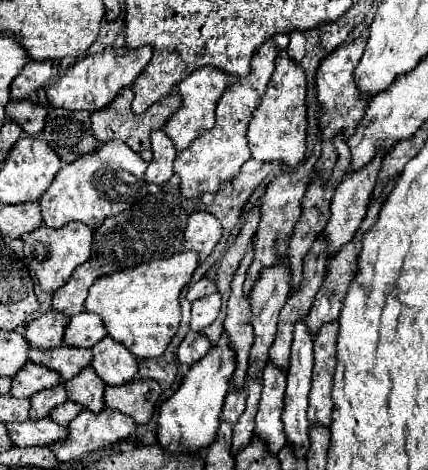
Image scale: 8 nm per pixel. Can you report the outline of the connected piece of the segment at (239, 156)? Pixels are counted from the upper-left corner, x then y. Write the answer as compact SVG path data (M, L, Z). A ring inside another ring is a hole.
M272 40L264 42L252 58L250 74L246 74L246 78L238 78L222 94L215 111L216 113L222 113L222 116L218 115L216 117L214 128L204 132L200 138L196 138L186 150L178 152L178 156L174 160L174 172L180 178L180 194L184 198L194 200L194 198L200 198L206 192L216 194L220 190L220 184L224 180L232 180L240 172L242 164L246 160L250 160L246 130L248 130L252 112L258 108L258 102L268 88L270 76L274 72L276 54L278 54L278 50L276 50L274 42Z

